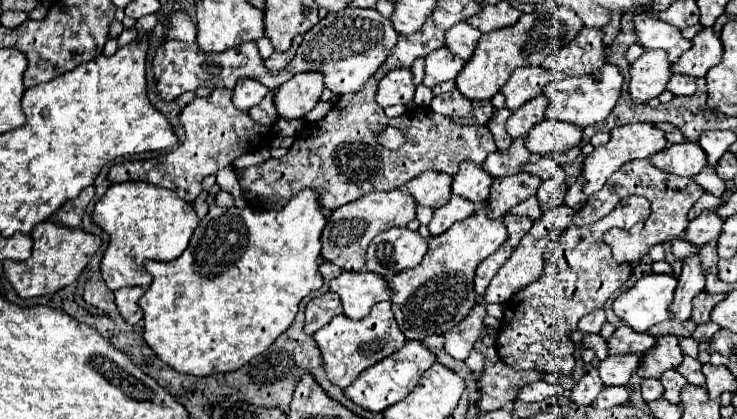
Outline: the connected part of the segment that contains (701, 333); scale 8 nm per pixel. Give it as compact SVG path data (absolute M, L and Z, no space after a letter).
M707 322L707 324L699 324L695 330L693 330L693 340L699 340L699 342L709 342L713 338L713 334L717 332L717 324L713 322Z

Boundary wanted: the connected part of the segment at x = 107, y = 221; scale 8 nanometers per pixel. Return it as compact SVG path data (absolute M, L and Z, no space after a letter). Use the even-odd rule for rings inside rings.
M121 182L111 184L105 196L95 204L91 222L109 234L109 246L101 260L101 276L109 290L123 286L149 288L151 274L143 268L145 260L171 262L183 254L193 230L199 224L191 204L181 200L175 192L149 182Z

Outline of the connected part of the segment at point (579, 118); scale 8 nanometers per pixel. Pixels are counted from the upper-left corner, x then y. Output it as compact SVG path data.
M603 64L603 68L599 68L599 72L591 72L587 76L563 78L559 82L551 82L545 88L545 94L549 96L549 106L547 106L545 118L577 124L581 128L599 124L611 114L613 106L617 104L617 98L621 94L621 84L623 84L623 76L621 76L619 68L613 64Z

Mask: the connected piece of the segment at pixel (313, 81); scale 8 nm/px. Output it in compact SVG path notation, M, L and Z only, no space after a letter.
M319 72L295 74L289 82L273 94L273 104L279 118L297 120L303 118L317 104L323 92L323 76Z

